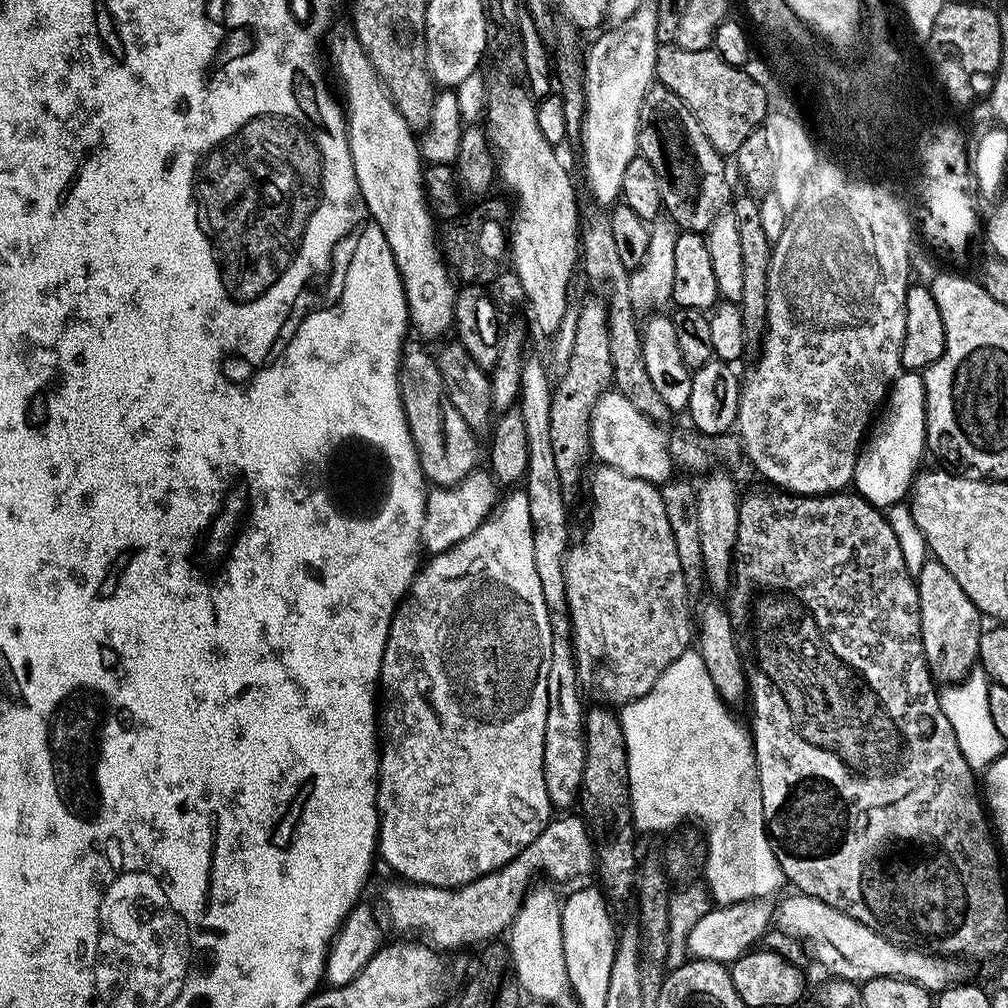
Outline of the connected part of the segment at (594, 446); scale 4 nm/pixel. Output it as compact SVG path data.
M608 389L599 396L598 402L589 409L589 449L607 467L614 468L627 477L655 479L654 452L660 451L666 440L666 430L655 424L646 415L636 410L632 402L615 389Z

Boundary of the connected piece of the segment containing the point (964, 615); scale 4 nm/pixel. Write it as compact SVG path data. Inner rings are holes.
M928 558L916 581L919 590L923 652L926 654L928 668L932 672L933 679L944 681L941 683L960 683L979 659L982 614L962 590L958 580L942 566L940 560Z

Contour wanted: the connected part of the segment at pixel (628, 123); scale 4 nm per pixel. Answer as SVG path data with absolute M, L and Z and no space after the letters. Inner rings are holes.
M645 6L637 10L630 18L619 21L609 36L604 36L597 42L600 52L592 52L583 57L585 114L581 126L581 136L578 141L580 156L584 159L584 180L588 183L588 192L596 200L612 206L621 195L622 176L632 159L638 156L639 142L639 108L644 95L656 80L656 49L655 38L656 9Z

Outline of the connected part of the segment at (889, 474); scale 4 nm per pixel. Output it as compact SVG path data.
M901 371L856 458L852 475L855 491L881 510L889 508L891 504L901 503L909 495L912 481L921 467L920 459L926 456L927 438L923 375Z

